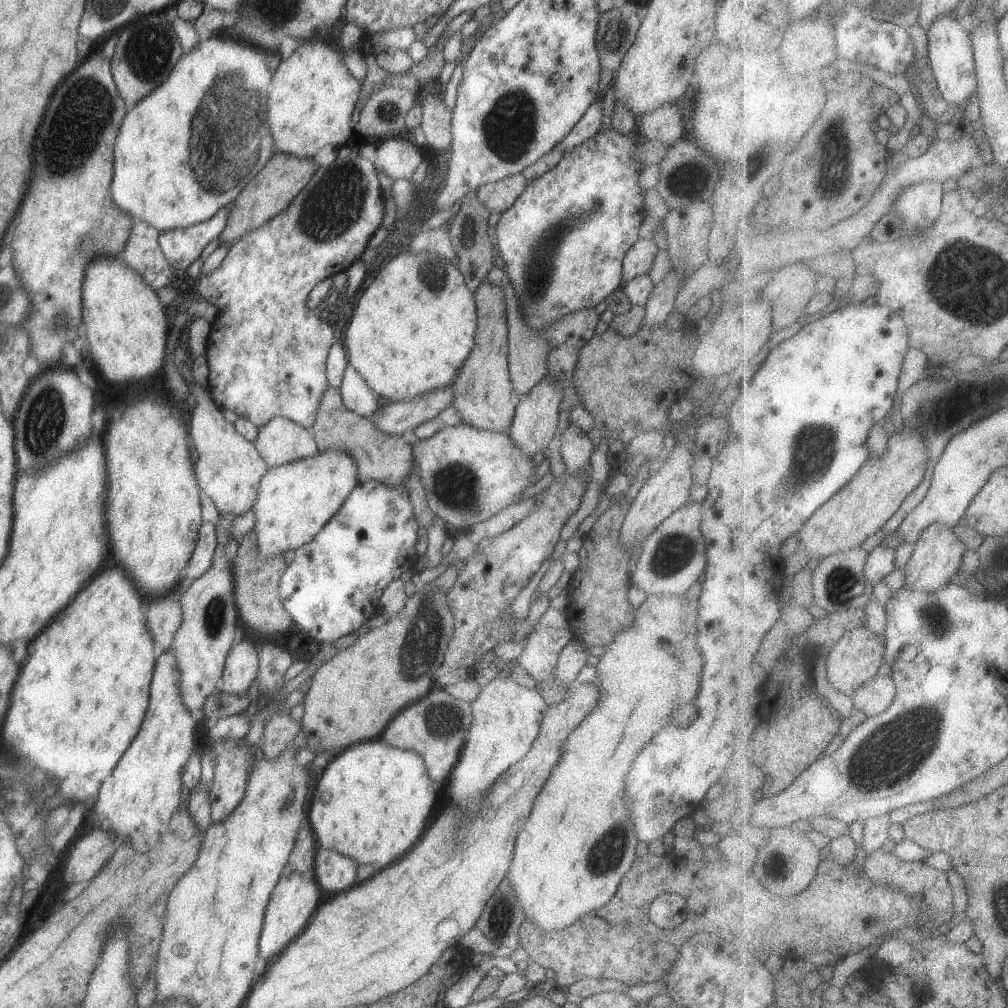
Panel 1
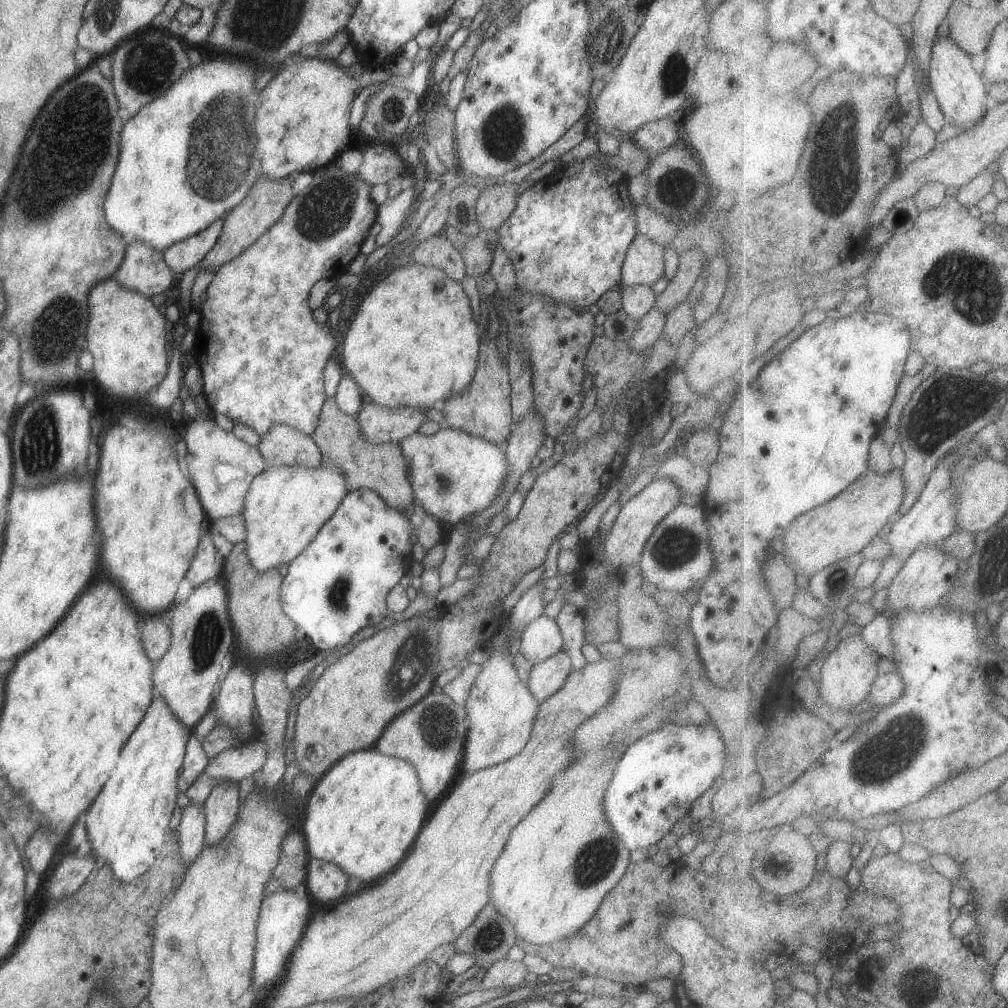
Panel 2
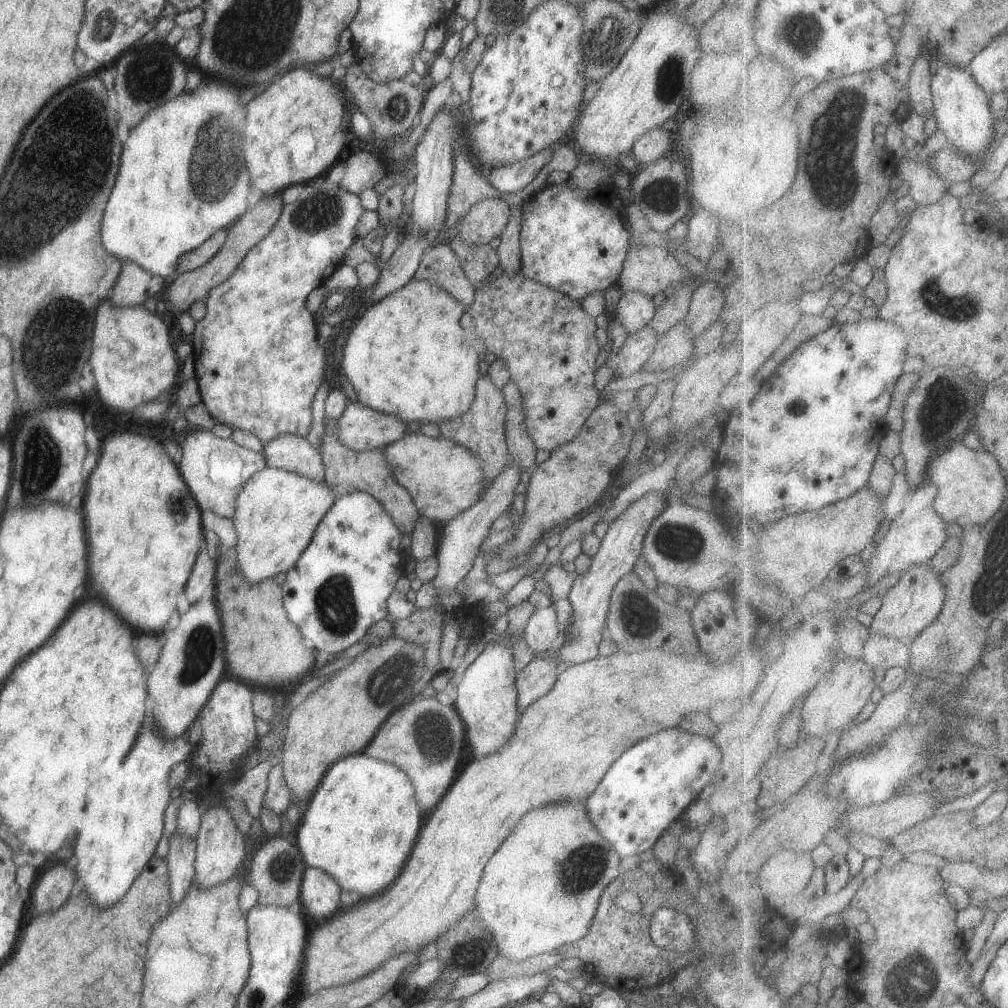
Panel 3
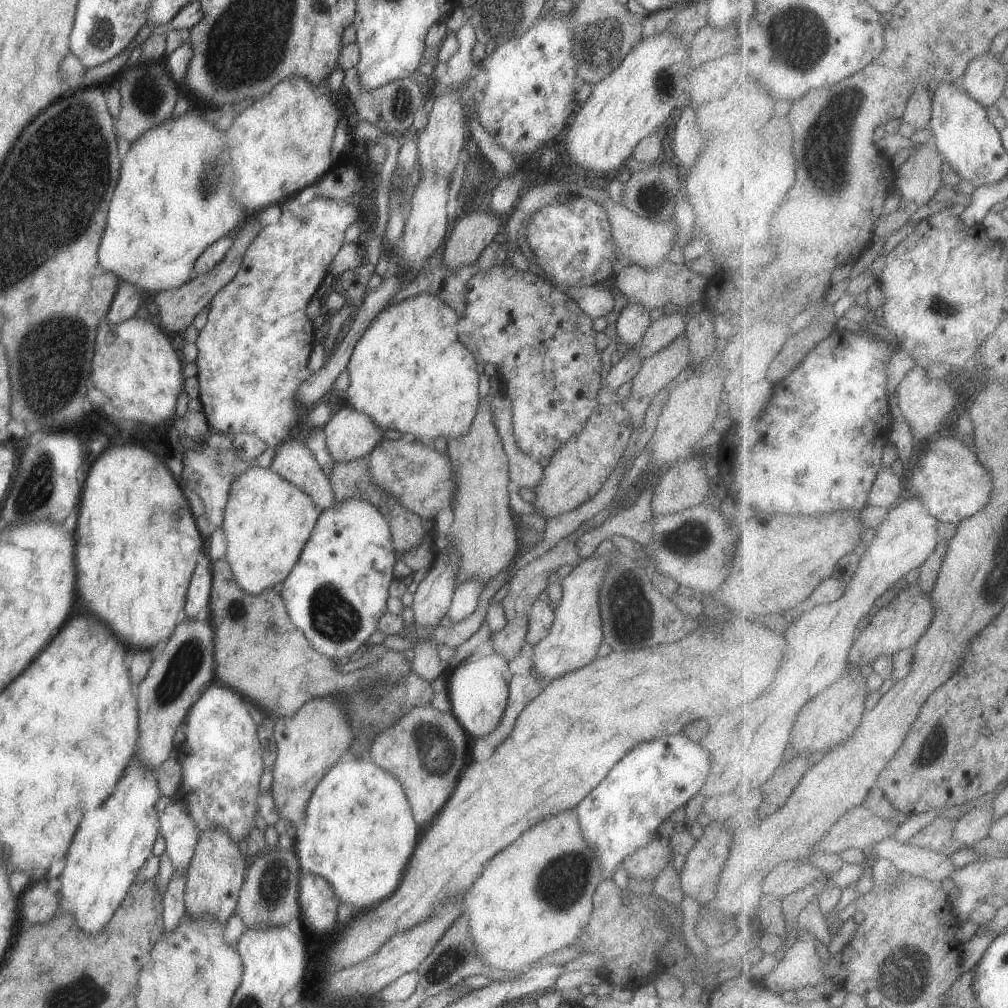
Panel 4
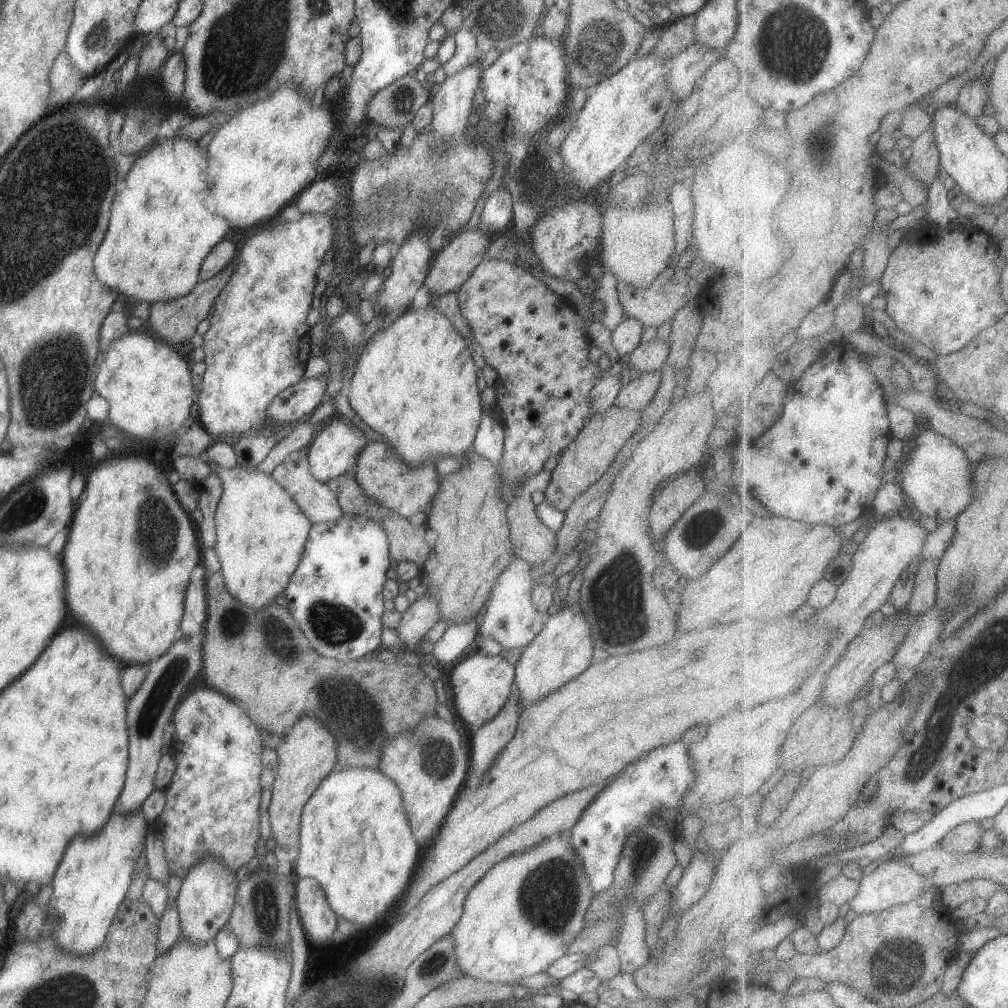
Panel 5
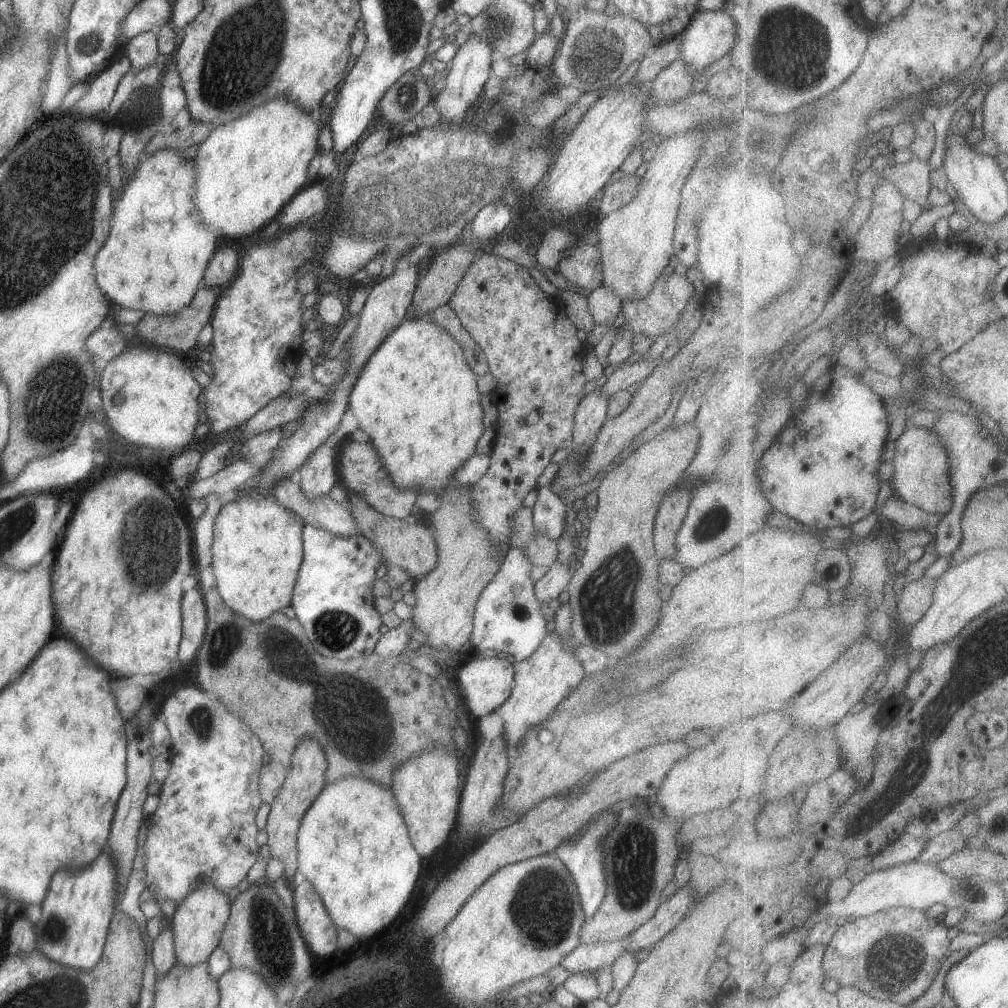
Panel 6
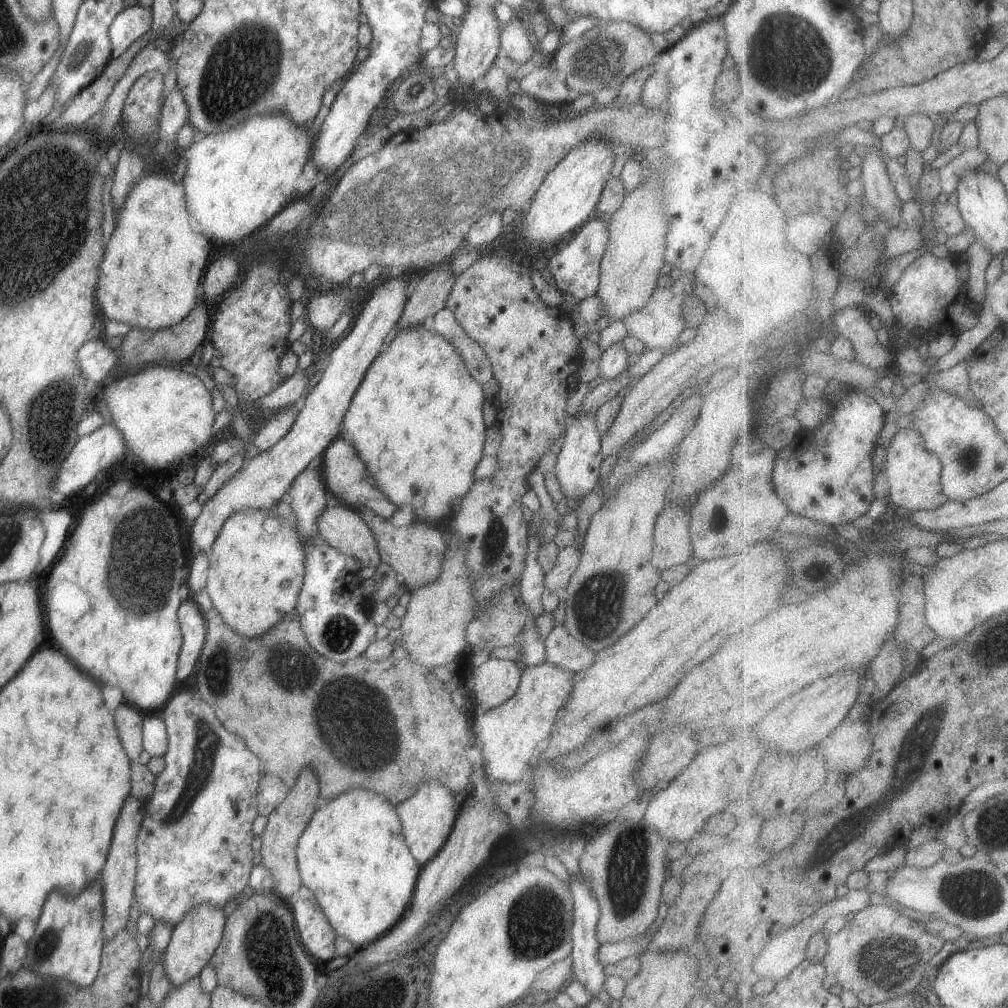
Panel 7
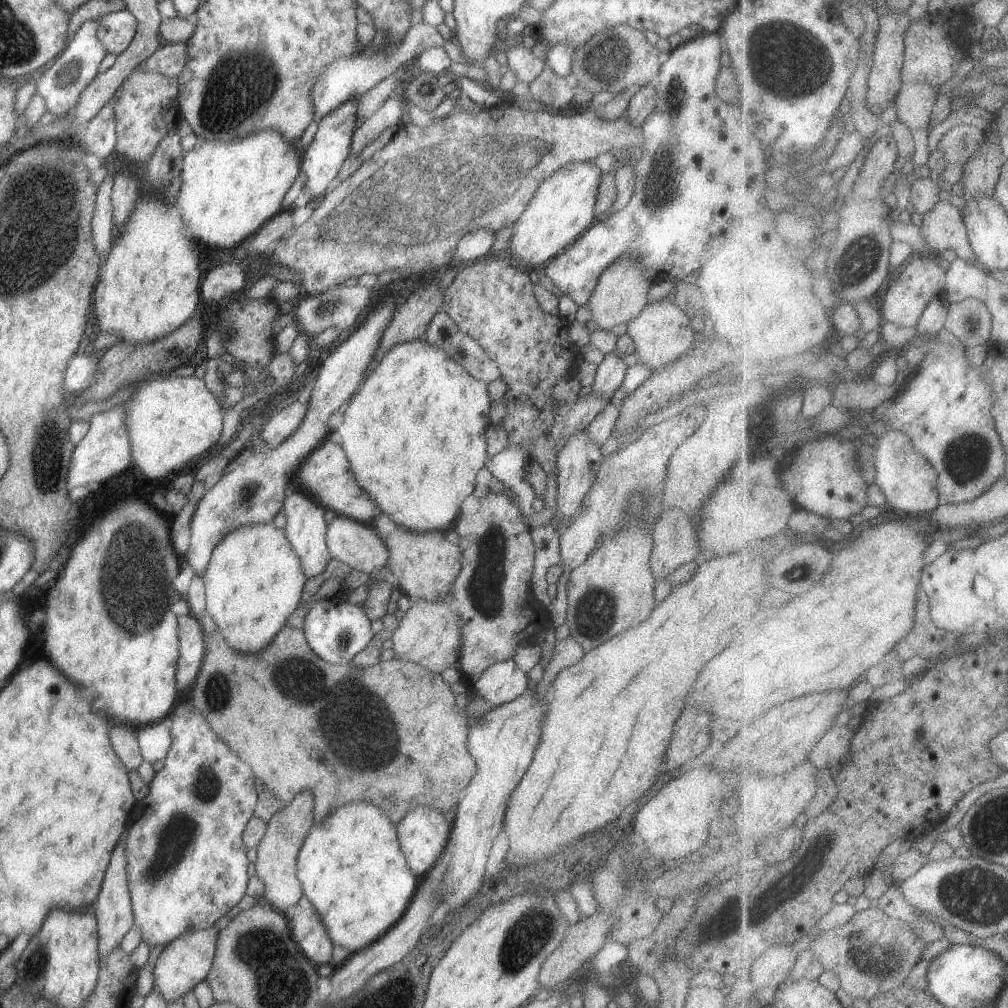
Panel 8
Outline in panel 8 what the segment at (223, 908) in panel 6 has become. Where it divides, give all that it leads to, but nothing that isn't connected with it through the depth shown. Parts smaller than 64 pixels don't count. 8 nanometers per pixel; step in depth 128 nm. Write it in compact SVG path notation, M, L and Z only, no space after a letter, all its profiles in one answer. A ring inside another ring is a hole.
M214 926L204 930L188 930L180 938L168 943L154 964L154 986L166 1002L176 1002L196 984L205 980L215 957L218 929Z

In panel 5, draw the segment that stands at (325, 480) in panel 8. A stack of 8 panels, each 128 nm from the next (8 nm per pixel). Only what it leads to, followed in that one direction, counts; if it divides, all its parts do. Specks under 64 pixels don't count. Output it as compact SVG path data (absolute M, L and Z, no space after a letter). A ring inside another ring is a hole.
M368 441L364 449L360 450L353 471L356 483L368 497L376 500L391 513L406 519L423 512L439 492L434 463L417 470L409 470L408 466L398 459L393 447L386 442Z

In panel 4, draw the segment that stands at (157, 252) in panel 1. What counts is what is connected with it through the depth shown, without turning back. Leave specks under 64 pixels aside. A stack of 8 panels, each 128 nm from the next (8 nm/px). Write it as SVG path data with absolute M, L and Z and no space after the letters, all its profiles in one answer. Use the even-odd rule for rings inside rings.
M120 282L117 294L114 296L105 319L114 325L120 325L122 322L132 319L144 304L144 296L144 293L140 293L129 283Z

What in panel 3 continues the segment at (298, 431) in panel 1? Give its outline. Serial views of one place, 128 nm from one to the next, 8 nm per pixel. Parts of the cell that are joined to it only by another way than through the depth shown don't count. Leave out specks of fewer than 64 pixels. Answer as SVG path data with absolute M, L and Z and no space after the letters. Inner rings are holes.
M280 434L263 444L261 453L268 467L296 472L316 482L325 480L325 464L320 451L302 436Z

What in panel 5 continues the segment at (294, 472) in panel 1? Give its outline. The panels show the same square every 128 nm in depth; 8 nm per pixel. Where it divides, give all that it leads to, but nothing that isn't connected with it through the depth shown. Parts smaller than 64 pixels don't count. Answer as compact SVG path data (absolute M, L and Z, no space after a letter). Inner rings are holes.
M213 463L208 465L218 476L223 487L223 494L215 513L217 536L213 548L221 565L220 572L226 591L248 609L261 610L286 591L292 574L295 574L300 563L313 525L292 501L291 495L275 482L270 473L240 466L224 469Z

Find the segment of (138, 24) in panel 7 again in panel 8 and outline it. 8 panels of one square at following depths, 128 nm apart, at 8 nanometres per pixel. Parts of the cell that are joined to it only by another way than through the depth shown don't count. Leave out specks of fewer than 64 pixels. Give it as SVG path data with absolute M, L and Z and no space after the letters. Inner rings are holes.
M128 9L104 15L100 20L98 38L110 54L118 56L134 40L138 22Z

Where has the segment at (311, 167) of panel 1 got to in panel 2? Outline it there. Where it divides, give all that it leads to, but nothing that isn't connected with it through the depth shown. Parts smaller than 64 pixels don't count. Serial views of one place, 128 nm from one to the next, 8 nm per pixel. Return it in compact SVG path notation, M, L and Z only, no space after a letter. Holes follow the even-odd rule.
M260 176L259 180L253 185L246 199L240 202L224 218L221 236L216 245L208 255L201 261L200 271L218 271L225 263L231 262L238 255L247 250L258 238L261 238L286 211L288 204L295 198L292 191L292 183L295 177L289 177L280 181L268 181Z

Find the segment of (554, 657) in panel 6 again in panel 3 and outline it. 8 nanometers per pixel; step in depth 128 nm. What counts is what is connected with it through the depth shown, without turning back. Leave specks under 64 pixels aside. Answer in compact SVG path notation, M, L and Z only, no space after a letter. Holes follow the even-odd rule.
M664 493L646 494L630 504L620 516L613 520L608 527L606 535L601 539L598 552L591 556L590 568L586 574L578 575L574 586L568 595L572 604L572 622L568 626L568 634L555 644L552 655L565 666L583 663L596 657L600 642L607 637L607 614L610 608L610 595L618 580L624 575L633 572L634 565L642 556L644 538L652 526L652 522L666 510L669 505Z

